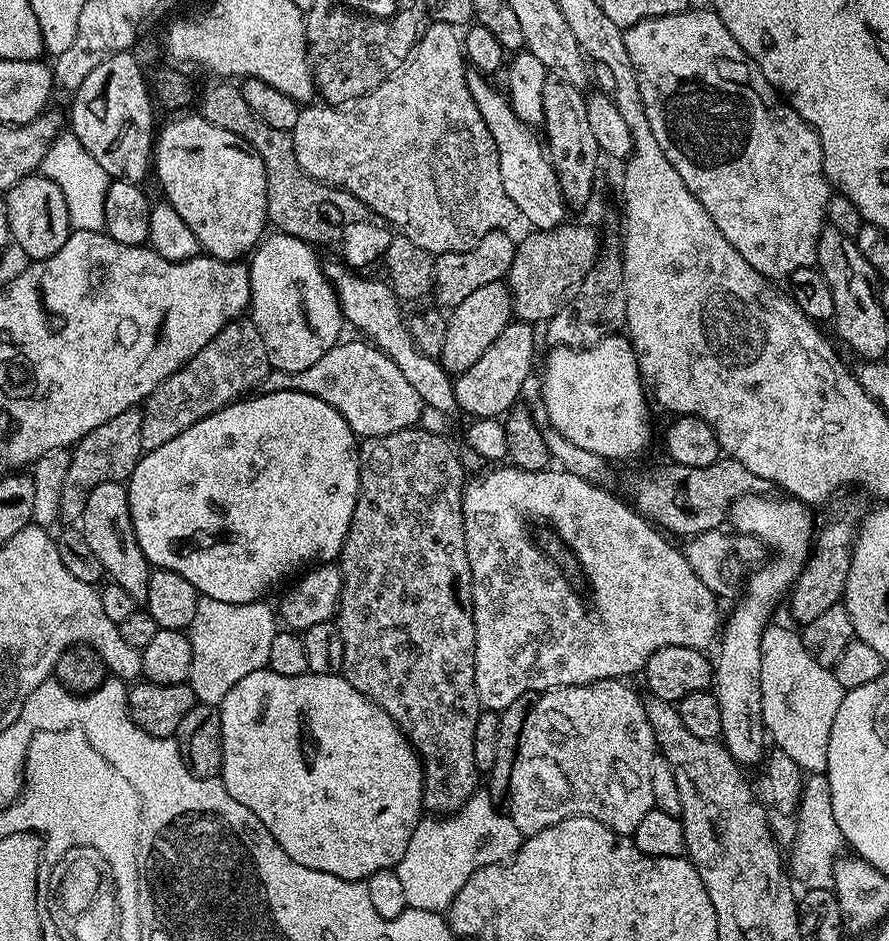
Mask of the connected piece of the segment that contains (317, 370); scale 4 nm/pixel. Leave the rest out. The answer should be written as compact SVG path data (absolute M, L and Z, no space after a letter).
M345 339L337 342L314 366L301 372L278 372L272 370L263 380L264 392L305 392L314 398L322 398L350 426L357 437L367 438L397 432L403 428L413 427L419 421L422 403L417 391L406 382L405 375L398 366L380 351L374 343Z

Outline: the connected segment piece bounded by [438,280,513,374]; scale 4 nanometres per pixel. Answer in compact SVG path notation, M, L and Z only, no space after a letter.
M504 280L486 282L486 286L478 286L478 290L471 292L463 302L458 302L456 308L447 313L448 325L446 326L446 342L442 342L439 361L444 365L445 371L451 374L465 372L502 334L502 330L513 319L512 295Z

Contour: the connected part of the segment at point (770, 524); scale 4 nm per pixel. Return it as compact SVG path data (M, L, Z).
M753 494L743 496L740 500L735 500L730 513L730 524L740 531L741 537L752 536L764 545L765 549L776 551L776 557L765 559L747 577L746 587L743 589L742 598L735 601L732 613L727 613L722 624L722 631L718 636L720 653L714 656L714 691L718 698L718 711L722 714L722 730L720 740L731 756L736 759L736 763L741 766L748 764L759 765L765 759L766 729L762 718L762 638L764 631L770 627L773 619L772 611L776 608L776 603L780 599L783 601L789 595L790 589L800 577L800 571L808 563L809 555L814 547L814 524L812 528L813 509L795 498L783 498L779 500L776 496L769 494Z

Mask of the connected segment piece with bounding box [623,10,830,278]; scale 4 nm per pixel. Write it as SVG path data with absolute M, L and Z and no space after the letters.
M689 10L658 18L646 18L634 26L623 29L623 33L626 54L630 54L630 62L638 78L638 90L642 90L642 106L646 106L646 118L650 122L650 130L654 130L658 146L662 146L666 158L670 158L670 166L678 170L678 175L682 177L682 182L686 182L690 194L694 194L694 198L698 198L698 202L706 206L706 214L714 218L714 226L722 230L726 242L730 242L730 246L734 246L734 250L738 250L738 254L742 254L742 258L746 258L746 262L750 262L754 270L769 278L777 278L776 276L788 278L794 270L813 267L816 262L818 238L826 226L824 211L830 195L828 178L824 175L824 151L815 130L782 99L772 83L762 74L762 70L745 54L742 46L734 42L730 30L726 30L726 26L715 12Z

